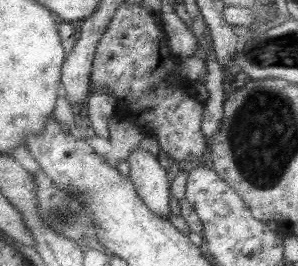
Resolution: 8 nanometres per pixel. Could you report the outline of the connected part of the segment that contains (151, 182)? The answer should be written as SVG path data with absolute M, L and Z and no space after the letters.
M136 147L127 157L129 182L134 186L135 193L142 199L144 206L152 214L160 218L168 218L168 178L166 172L158 166L157 158L146 154L143 149Z

